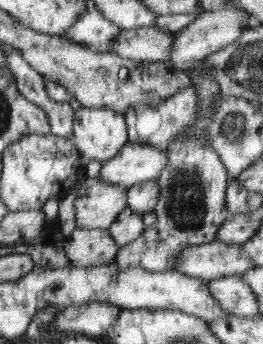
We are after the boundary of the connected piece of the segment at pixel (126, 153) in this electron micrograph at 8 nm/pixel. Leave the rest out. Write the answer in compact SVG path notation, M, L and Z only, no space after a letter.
M127 143L120 152L103 164L98 178L128 190L136 184L155 181L168 165L166 151L148 144Z

